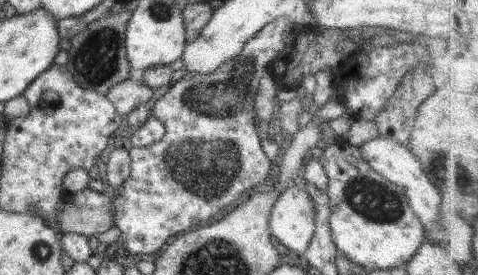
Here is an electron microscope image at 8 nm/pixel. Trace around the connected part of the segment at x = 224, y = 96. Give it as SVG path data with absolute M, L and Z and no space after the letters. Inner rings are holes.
M284 17L270 22L244 44L238 58L228 60L218 70L204 76L181 72L164 95L154 99L151 114L164 124L166 134L156 144L144 148L128 147L131 173L124 183L115 187L113 224L120 229L124 252L152 258L176 234L198 222L210 220L210 216L224 214L226 206L236 202L242 192L267 182L264 179L270 174L272 162L262 151L253 100L260 78L270 71L273 61L282 54L286 37L295 26Z

